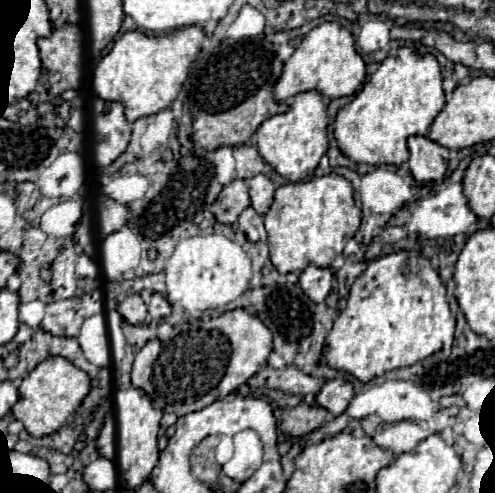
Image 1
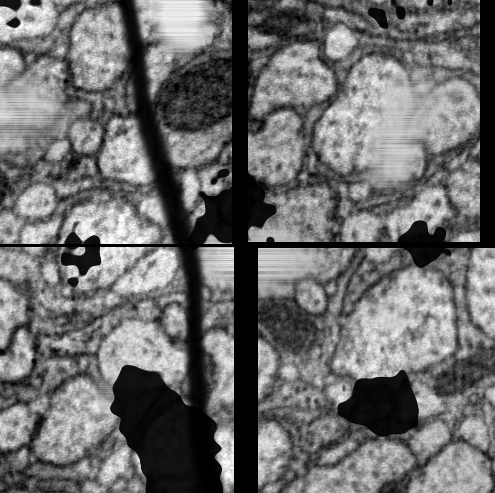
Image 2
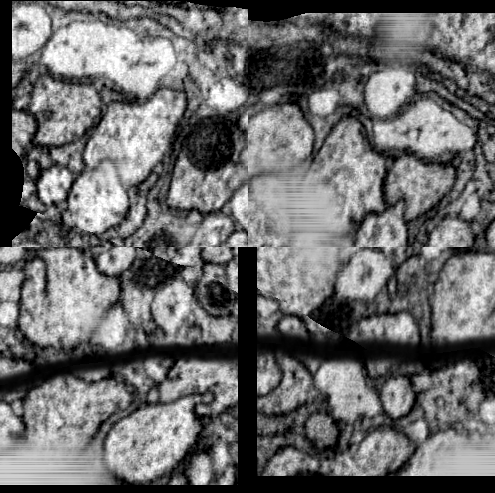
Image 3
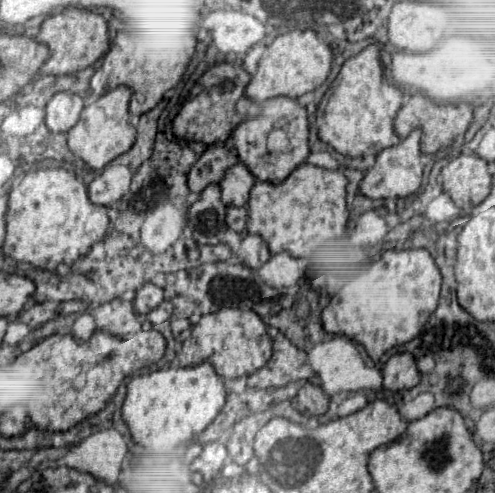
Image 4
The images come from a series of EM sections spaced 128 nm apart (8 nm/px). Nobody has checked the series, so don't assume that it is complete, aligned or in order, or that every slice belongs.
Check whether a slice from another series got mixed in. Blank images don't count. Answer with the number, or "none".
none

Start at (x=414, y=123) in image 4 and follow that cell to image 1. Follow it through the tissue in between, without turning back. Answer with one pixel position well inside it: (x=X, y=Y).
(x=480, y=113)

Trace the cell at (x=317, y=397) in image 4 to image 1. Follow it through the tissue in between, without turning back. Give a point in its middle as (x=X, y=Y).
(x=304, y=419)

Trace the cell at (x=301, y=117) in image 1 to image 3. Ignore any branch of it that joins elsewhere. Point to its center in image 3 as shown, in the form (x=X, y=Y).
(x=259, y=224)

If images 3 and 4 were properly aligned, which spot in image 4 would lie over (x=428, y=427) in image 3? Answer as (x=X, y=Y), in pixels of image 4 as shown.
(x=421, y=404)

